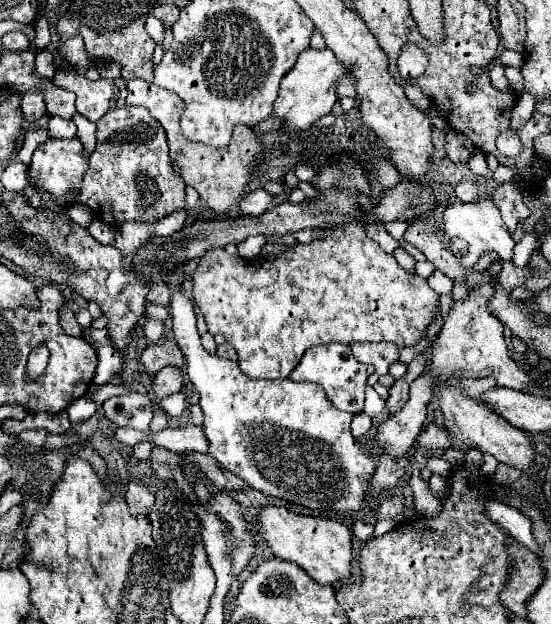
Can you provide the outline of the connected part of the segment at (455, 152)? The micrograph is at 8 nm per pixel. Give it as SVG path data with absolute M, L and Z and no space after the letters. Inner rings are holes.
M445 127L447 135L445 135L445 151L447 151L447 159L451 159L453 163L467 163L467 159L471 157L471 153L463 147L463 133L457 133L449 127Z

